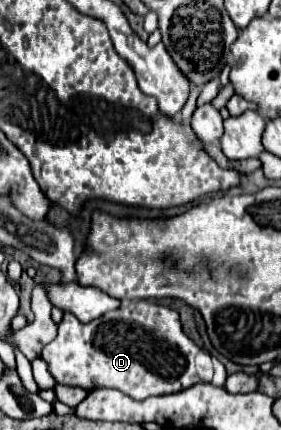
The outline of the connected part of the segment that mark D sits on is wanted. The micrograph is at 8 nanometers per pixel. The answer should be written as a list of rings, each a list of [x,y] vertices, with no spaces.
[[[127,300],[117,310],[105,312],[101,318],[95,318],[87,324],[79,322],[71,312],[65,312],[59,324],[57,338],[43,348],[43,360],[47,362],[49,372],[59,384],[79,386],[87,392],[99,388],[115,388],[135,400],[145,400],[149,396],[181,392],[189,386],[203,382],[195,370],[195,356],[199,352],[201,348],[183,332],[179,314],[175,310],[153,304],[149,300]]]

